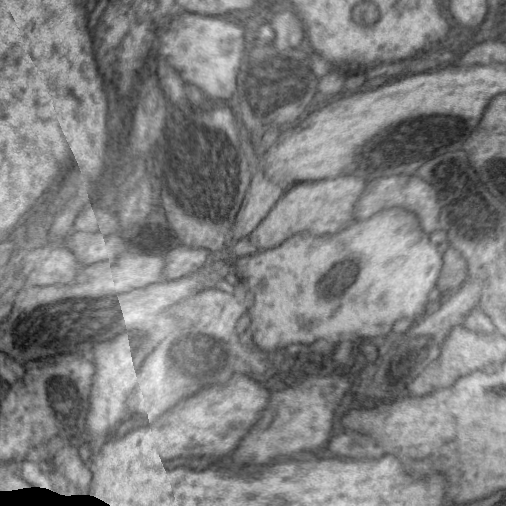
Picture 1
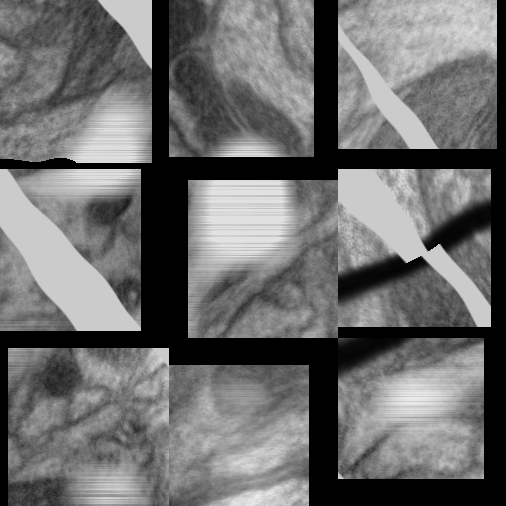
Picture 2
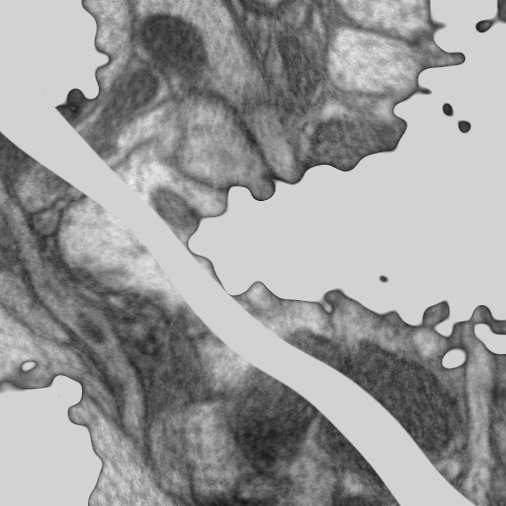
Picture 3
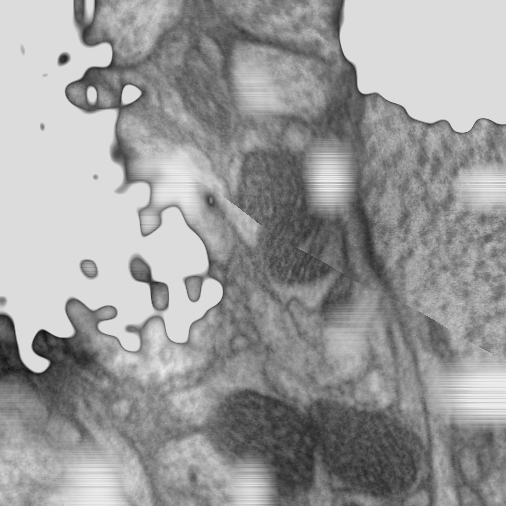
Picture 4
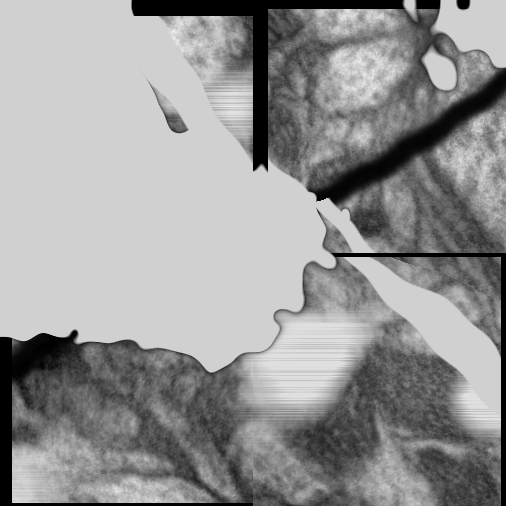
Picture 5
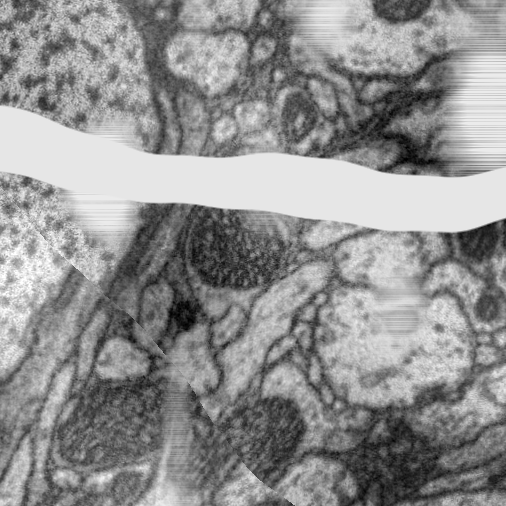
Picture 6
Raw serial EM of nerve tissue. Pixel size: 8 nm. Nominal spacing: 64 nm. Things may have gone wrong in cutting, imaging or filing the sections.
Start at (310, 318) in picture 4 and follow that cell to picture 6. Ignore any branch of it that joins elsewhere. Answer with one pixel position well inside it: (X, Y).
(222, 331)

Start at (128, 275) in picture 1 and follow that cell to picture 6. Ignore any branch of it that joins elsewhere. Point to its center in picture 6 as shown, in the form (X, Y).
(189, 364)

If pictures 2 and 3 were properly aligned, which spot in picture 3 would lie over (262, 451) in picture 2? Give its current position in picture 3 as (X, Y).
(255, 481)

